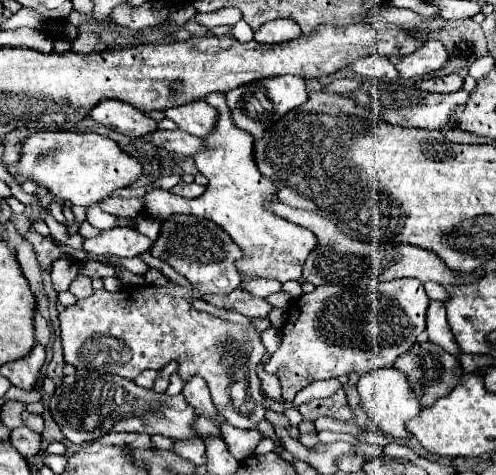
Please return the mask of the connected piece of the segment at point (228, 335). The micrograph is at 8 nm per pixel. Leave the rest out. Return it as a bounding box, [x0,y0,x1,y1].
[60,282,266,426]

